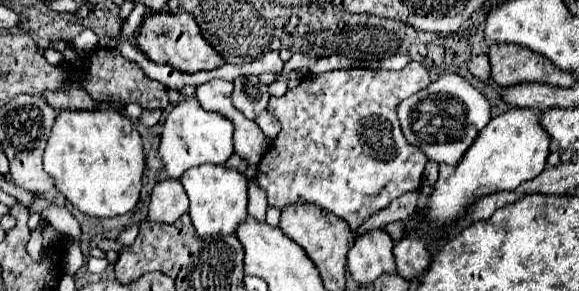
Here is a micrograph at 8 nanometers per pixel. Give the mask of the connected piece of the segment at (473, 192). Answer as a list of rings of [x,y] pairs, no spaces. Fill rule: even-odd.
[[[514,108],[514,110],[508,110],[508,112],[492,118],[488,122],[488,126],[484,128],[484,132],[480,132],[480,136],[476,138],[476,144],[472,144],[472,148],[468,148],[468,152],[460,158],[460,164],[456,164],[456,166],[440,164],[440,174],[438,174],[436,184],[432,186],[428,204],[420,212],[416,212],[416,216],[412,220],[408,220],[406,236],[414,238],[414,240],[424,240],[424,242],[444,240],[446,232],[452,230],[456,224],[460,224],[460,220],[464,220],[464,216],[468,216],[468,212],[476,200],[490,196],[492,192],[514,190],[522,182],[536,178],[546,168],[548,154],[550,154],[550,136],[540,126],[540,116],[534,110]]]

